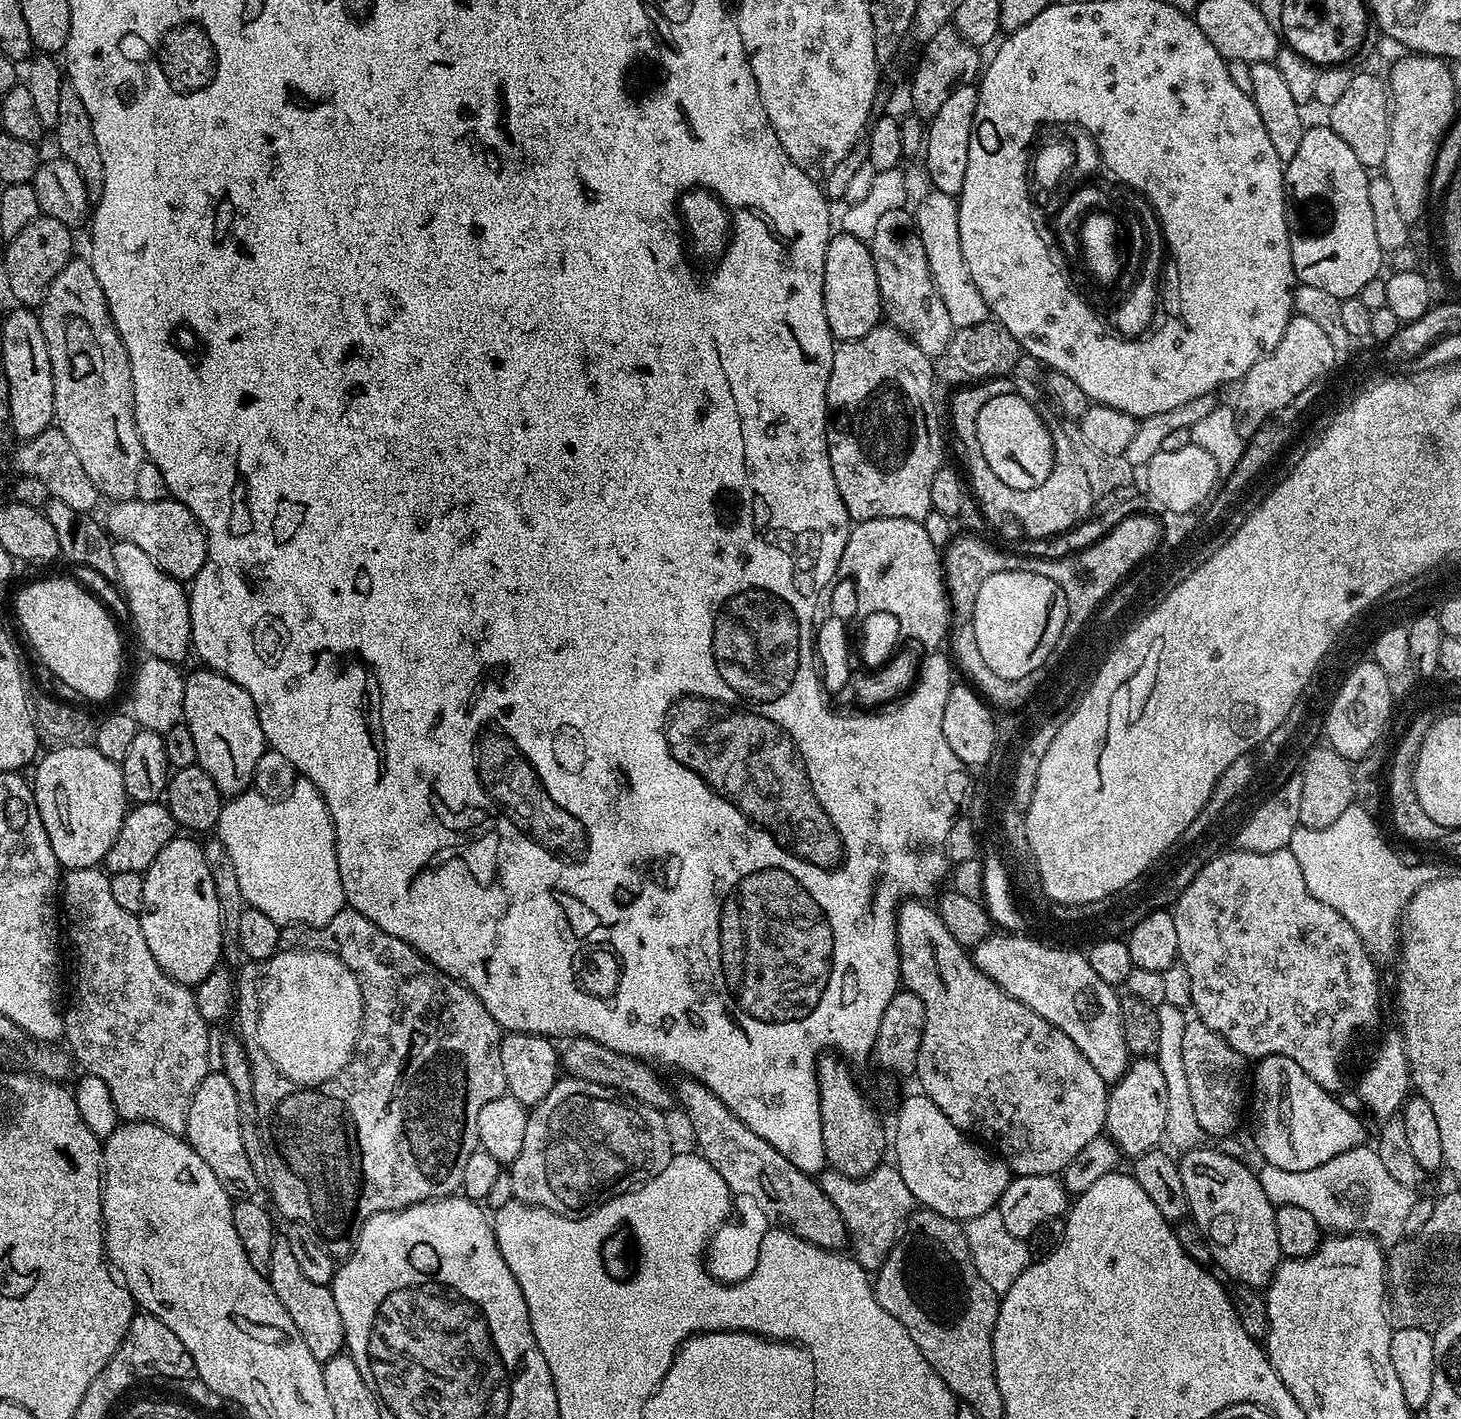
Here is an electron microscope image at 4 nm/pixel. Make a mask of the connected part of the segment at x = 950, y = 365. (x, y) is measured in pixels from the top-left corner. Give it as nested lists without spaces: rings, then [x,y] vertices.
[[[989,318],[978,326],[955,329],[942,354],[935,357],[934,376],[949,390],[959,389],[961,386],[974,385],[977,382],[987,381],[989,378],[1007,377],[1015,373],[1016,363],[1019,362],[1022,352],[1014,343],[1010,330],[1002,326],[999,320]]]

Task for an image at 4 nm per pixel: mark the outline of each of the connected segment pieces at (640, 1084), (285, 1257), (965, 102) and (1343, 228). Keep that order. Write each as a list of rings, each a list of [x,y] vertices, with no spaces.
[[[585,1036],[569,1039],[565,1044],[568,1045],[562,1048],[562,1068],[573,1079],[590,1086],[596,1084],[618,1092],[628,1092],[627,1095],[631,1099],[646,1108],[662,1111],[673,1107],[674,1098],[671,1091],[664,1089],[659,1078],[652,1072],[654,1070],[637,1057],[623,1056],[621,1052],[610,1050]]]
[[[277,1235],[274,1242],[274,1251],[271,1256],[270,1270],[266,1273],[269,1284],[272,1285],[274,1294],[286,1306],[290,1318],[294,1318],[294,1326],[298,1326],[298,1334],[302,1342],[310,1349],[310,1354],[318,1361],[329,1360],[341,1355],[345,1351],[344,1327],[342,1314],[338,1314],[338,1302],[334,1302],[331,1287],[318,1282],[310,1282],[306,1274],[298,1267],[298,1261],[290,1250],[287,1235]]]
[[[965,82],[942,102],[938,114],[927,125],[926,139],[922,149],[924,168],[928,171],[928,180],[935,191],[959,197],[962,186],[966,182],[966,158],[970,154],[970,134],[974,114],[978,106],[978,91],[971,83]]]
[[[1327,126],[1305,127],[1298,154],[1286,162],[1284,169],[1284,204],[1288,207],[1288,237],[1292,265],[1296,279],[1306,286],[1318,286],[1326,294],[1334,294],[1341,300],[1359,296],[1366,282],[1381,275],[1380,263],[1386,254],[1378,246],[1378,234],[1374,230],[1374,210],[1370,210],[1369,169],[1358,162],[1354,150],[1334,134]]]

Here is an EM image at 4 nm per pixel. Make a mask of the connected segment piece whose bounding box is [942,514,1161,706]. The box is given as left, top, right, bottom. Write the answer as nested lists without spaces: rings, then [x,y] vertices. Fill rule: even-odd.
[[[1133,514],[1119,522],[1106,533],[1101,540],[1094,542],[1086,550],[1075,552],[1072,556],[1047,560],[1046,558],[1034,558],[1027,554],[1015,556],[1012,552],[1003,552],[976,536],[957,535],[952,543],[942,552],[944,565],[944,583],[948,589],[950,601],[950,620],[954,625],[954,639],[951,641],[951,659],[955,667],[960,668],[969,676],[977,692],[985,701],[999,706],[1003,701],[1016,701],[1020,697],[1028,695],[1033,684],[1040,680],[1040,676],[1032,676],[1032,680],[1024,680],[1024,688],[1020,684],[1011,684],[1006,678],[998,678],[986,666],[982,659],[982,650],[978,650],[978,642],[974,639],[972,629],[972,615],[974,614],[974,602],[978,598],[978,590],[986,578],[992,574],[1003,572],[1029,572],[1030,574],[1042,574],[1042,578],[1050,578],[1058,582],[1058,586],[1066,594],[1068,603],[1068,621],[1064,623],[1064,636],[1076,636],[1084,628],[1088,619],[1091,621],[1097,615],[1098,609],[1103,605],[1103,600],[1113,595],[1116,589],[1124,581],[1132,576],[1134,569],[1152,556],[1161,540],[1161,521],[1155,515],[1140,516]]]

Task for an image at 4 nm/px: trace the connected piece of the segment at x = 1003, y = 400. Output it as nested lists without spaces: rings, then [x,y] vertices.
[[[1006,393],[991,397],[978,412],[977,434],[982,453],[994,474],[1014,490],[1041,486],[1052,471],[1052,435],[1036,408],[1035,403],[1016,396],[1016,393]]]

